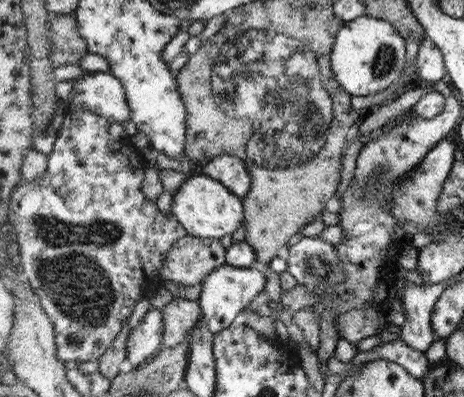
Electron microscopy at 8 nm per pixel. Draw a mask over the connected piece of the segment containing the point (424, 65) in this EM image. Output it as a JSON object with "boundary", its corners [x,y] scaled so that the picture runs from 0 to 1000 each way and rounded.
{"boundary":[[[916,93],[901,111],[894,169],[901,194],[925,209],[955,199],[955,189],[961,184],[957,149],[950,126],[929,103],[929,96]]]}

